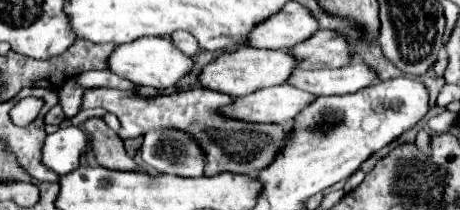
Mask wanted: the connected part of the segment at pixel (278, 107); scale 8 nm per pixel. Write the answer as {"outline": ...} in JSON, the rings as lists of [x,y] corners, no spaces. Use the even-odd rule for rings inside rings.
{"outline":[[[276,85],[250,93],[248,97],[238,97],[232,101],[232,105],[220,109],[220,113],[240,121],[286,123],[292,121],[310,101],[314,101],[310,93],[292,89],[290,85]]]}

